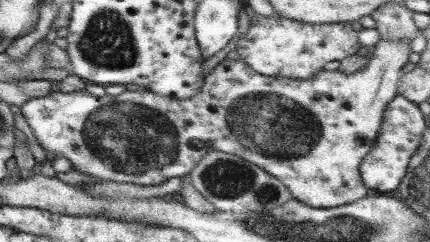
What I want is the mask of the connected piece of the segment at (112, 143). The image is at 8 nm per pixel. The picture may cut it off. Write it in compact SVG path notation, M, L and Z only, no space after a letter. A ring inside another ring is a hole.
M379 39L374 45L374 51L370 54L368 62L356 72L348 74L335 69L331 71L322 70L318 74L312 74L310 78L282 78L267 77L254 72L245 62L240 59L223 59L212 70L203 77L202 87L199 88L198 94L182 100L170 100L168 96L156 95L147 91L128 92L124 91L120 95L103 97L94 97L86 90L80 90L70 93L51 92L48 95L38 98L31 98L20 106L21 115L25 118L28 126L32 130L32 134L40 144L42 150L48 150L55 158L56 154L60 154L70 162L70 170L78 170L89 176L96 177L100 181L114 181L117 183L130 183L138 186L157 185L168 178L180 178L184 174L189 174L190 170L196 166L196 162L206 154L206 152L222 152L226 154L234 154L234 156L243 158L246 162L258 166L276 177L290 193L292 199L302 202L312 208L327 209L334 206L342 206L346 203L357 201L358 198L364 198L367 188L362 184L359 164L366 156L366 153L374 147L376 135L380 130L382 123L382 115L386 105L396 96L399 78L402 75L400 68L408 62L408 54L410 54L410 43L408 39L400 41L388 41L388 39Z

